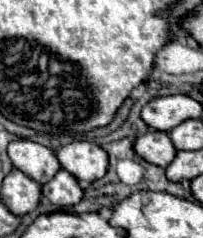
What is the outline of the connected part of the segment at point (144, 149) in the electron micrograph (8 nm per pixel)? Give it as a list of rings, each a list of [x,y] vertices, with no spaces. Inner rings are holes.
[[[146,131],[144,135],[136,137],[134,151],[140,159],[158,167],[168,167],[176,157],[176,149],[170,137],[162,131]]]

